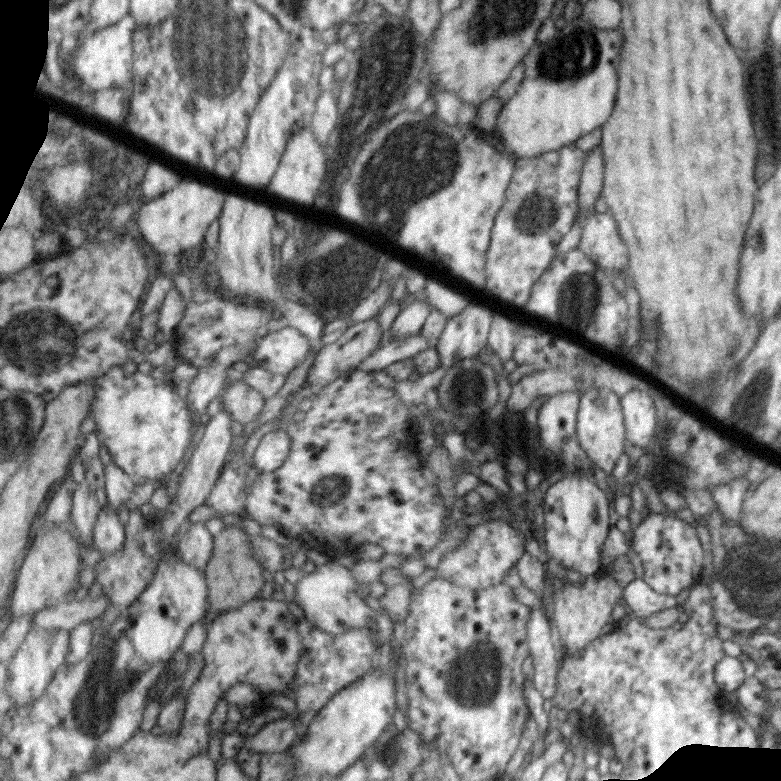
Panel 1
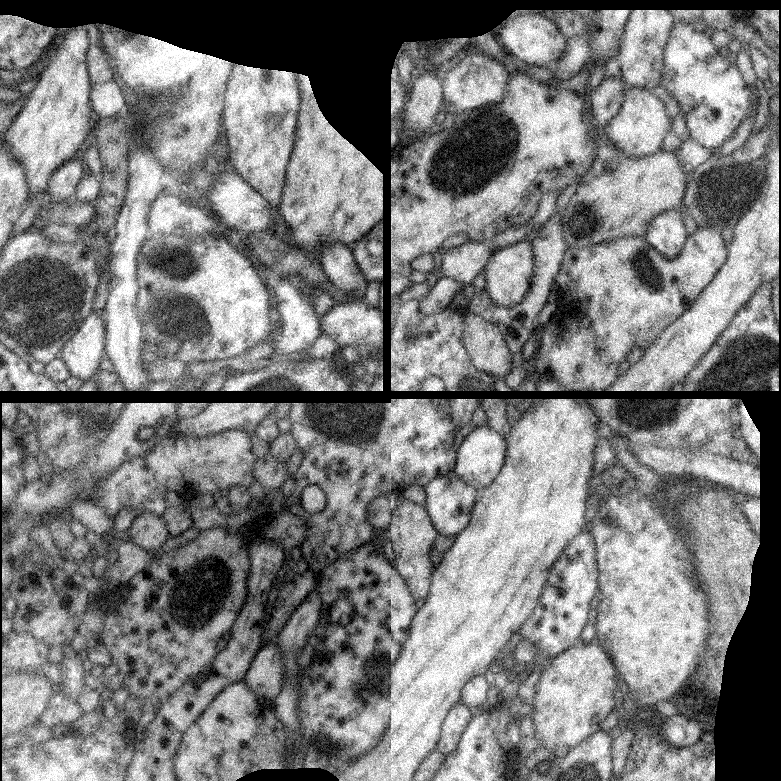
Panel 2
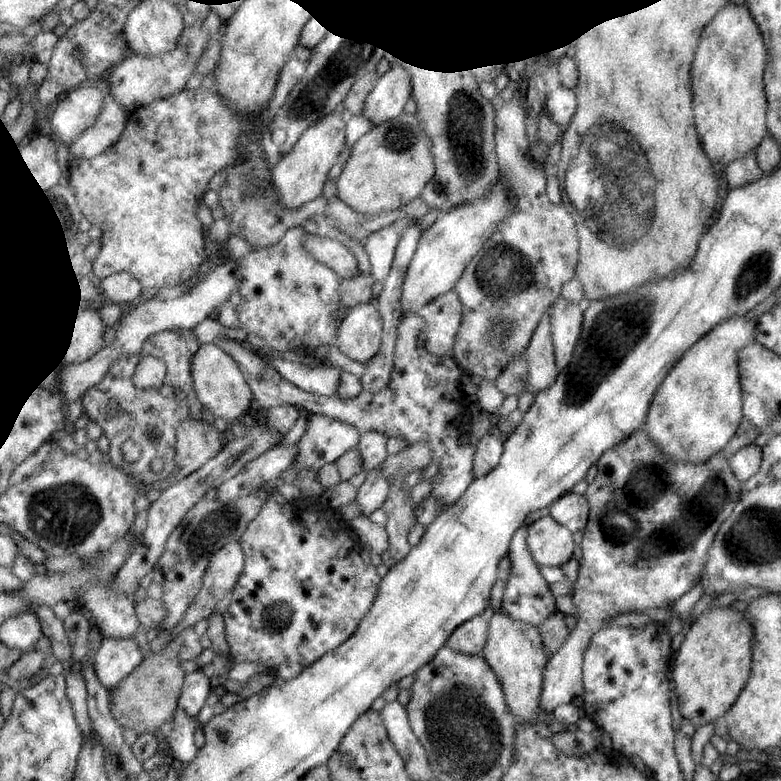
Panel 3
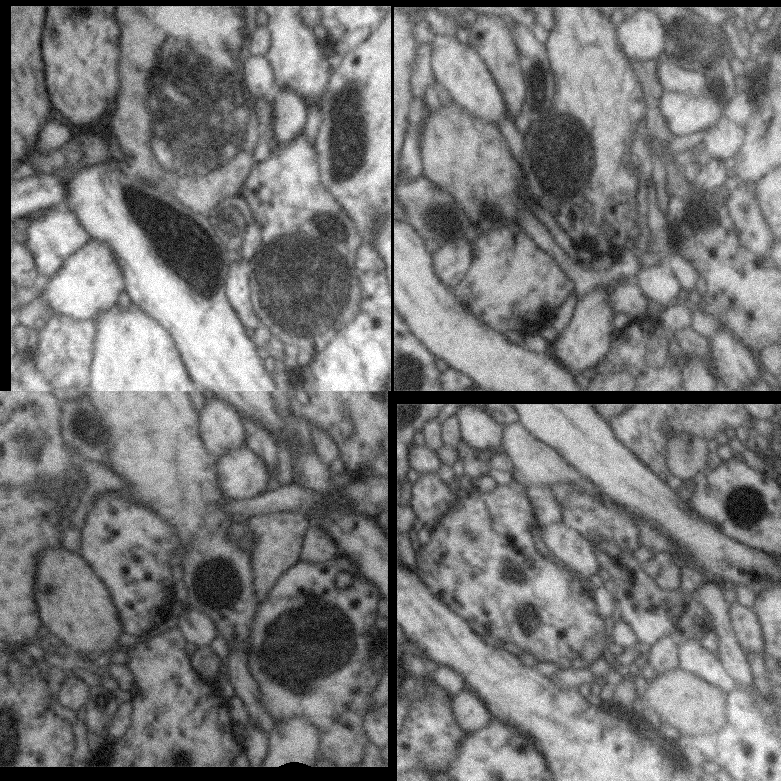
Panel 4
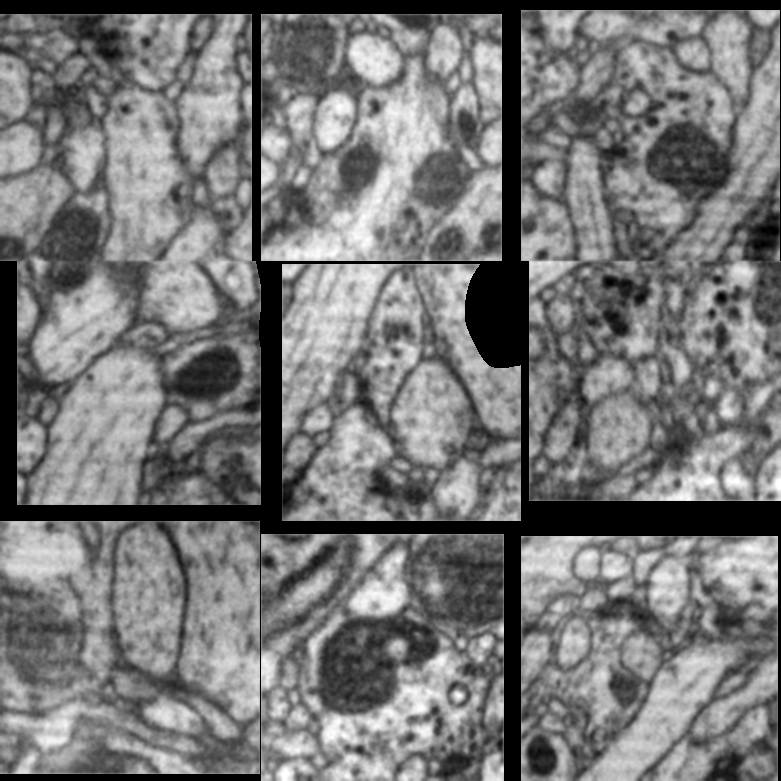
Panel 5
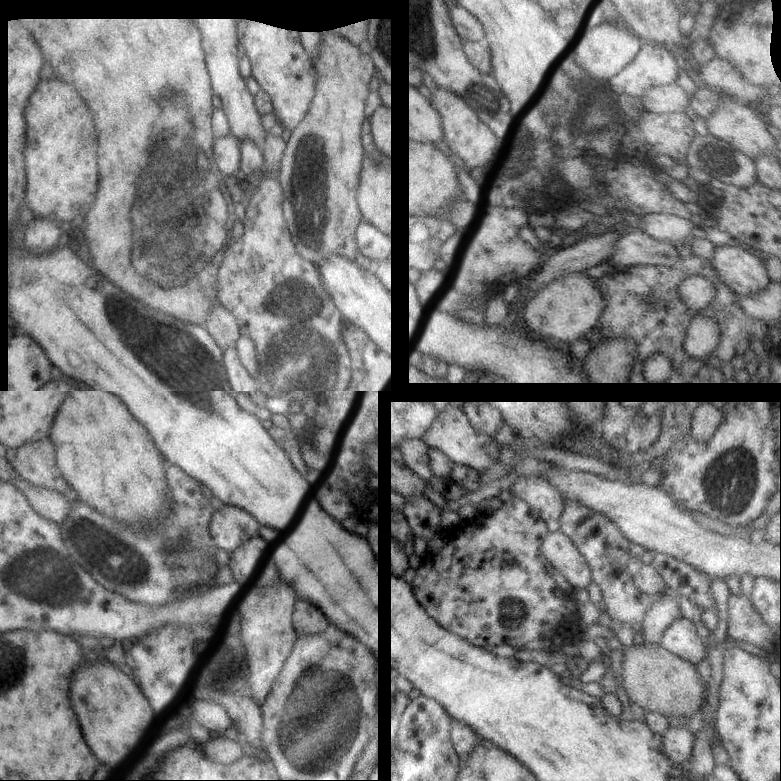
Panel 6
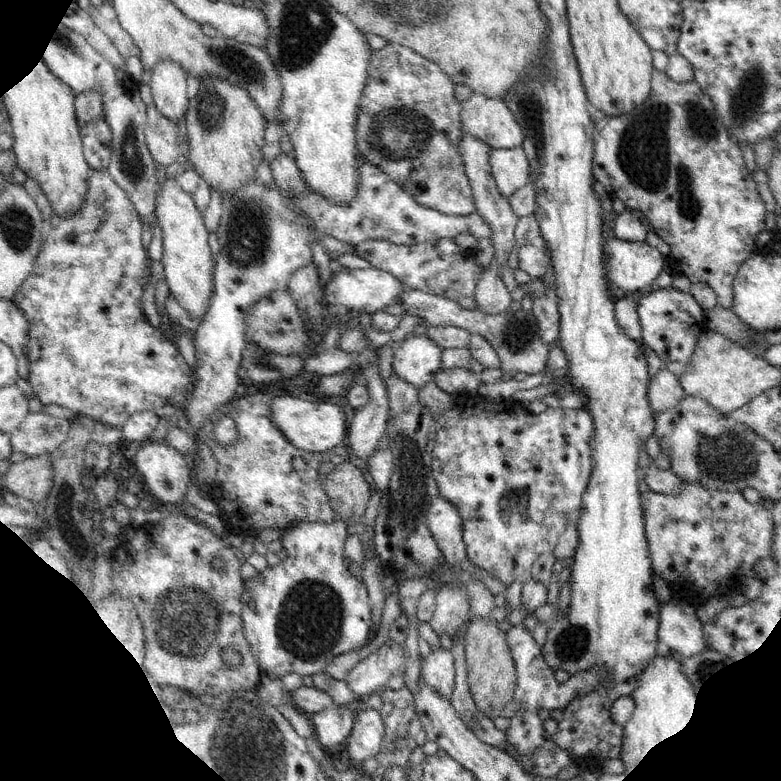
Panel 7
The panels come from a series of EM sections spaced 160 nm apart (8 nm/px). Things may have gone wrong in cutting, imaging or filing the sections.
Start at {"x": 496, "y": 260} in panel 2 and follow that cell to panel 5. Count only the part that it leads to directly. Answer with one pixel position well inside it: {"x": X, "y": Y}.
{"x": 668, "y": 585}

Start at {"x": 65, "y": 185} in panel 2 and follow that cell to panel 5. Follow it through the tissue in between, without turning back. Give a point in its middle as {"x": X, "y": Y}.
{"x": 225, "y": 173}

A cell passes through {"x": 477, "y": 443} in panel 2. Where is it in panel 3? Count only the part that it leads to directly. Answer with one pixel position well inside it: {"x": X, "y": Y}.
{"x": 574, "y": 511}

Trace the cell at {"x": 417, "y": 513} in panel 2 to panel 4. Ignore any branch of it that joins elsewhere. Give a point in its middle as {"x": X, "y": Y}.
{"x": 278, "y": 534}

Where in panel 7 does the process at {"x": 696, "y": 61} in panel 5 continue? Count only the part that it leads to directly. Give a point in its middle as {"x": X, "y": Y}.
{"x": 666, "y": 391}

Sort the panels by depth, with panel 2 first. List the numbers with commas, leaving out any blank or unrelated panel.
2, 5, 4, 6, 3, 7, 1

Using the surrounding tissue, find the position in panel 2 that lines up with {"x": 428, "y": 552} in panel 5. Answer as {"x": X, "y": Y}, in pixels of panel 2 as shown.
{"x": 0, "y": 278}

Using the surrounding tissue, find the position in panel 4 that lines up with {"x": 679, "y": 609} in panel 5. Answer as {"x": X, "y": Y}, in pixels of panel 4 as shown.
{"x": 579, "y": 333}

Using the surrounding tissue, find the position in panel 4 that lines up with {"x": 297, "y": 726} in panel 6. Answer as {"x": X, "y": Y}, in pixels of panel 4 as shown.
{"x": 277, "y": 646}

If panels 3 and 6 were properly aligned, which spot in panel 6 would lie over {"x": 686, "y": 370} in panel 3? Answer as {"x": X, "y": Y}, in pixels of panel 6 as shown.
{"x": 97, "y": 394}

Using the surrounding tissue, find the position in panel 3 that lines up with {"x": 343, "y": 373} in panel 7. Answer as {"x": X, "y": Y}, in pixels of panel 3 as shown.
{"x": 287, "y": 385}

